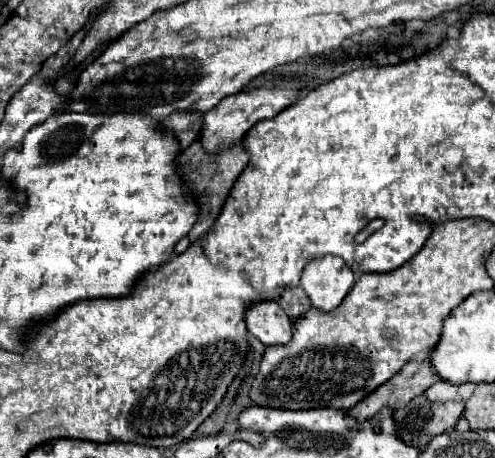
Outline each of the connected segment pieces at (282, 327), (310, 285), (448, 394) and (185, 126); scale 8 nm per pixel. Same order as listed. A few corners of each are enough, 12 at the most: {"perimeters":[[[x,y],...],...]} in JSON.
{"perimeters":[[[275,300],[247,304],[247,330],[265,346],[291,340],[291,320]],[[337,256],[311,260],[301,288],[323,312],[337,308],[355,284]],[[447,382],[433,384],[427,394],[429,400],[447,402],[459,400],[457,386]],[[197,110],[173,112],[163,120],[173,128],[181,148],[201,134],[203,114]]]}

